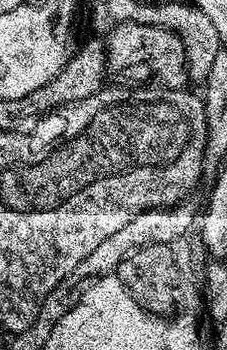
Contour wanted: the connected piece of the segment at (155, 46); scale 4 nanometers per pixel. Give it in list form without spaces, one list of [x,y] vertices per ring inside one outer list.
[[[120,21],[114,30],[104,37],[106,48],[105,76],[118,87],[154,86],[164,89],[186,89],[186,52],[184,43],[172,31],[164,27],[152,27],[144,23]]]

